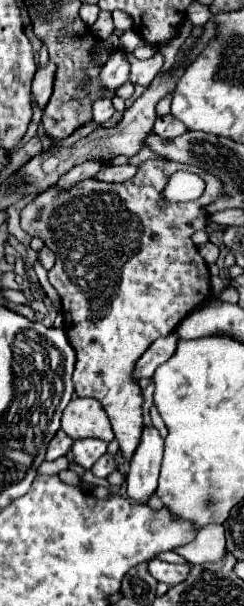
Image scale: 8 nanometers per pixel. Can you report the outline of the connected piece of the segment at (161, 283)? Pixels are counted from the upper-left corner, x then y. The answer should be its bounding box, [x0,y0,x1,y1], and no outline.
[21,158,223,458]

